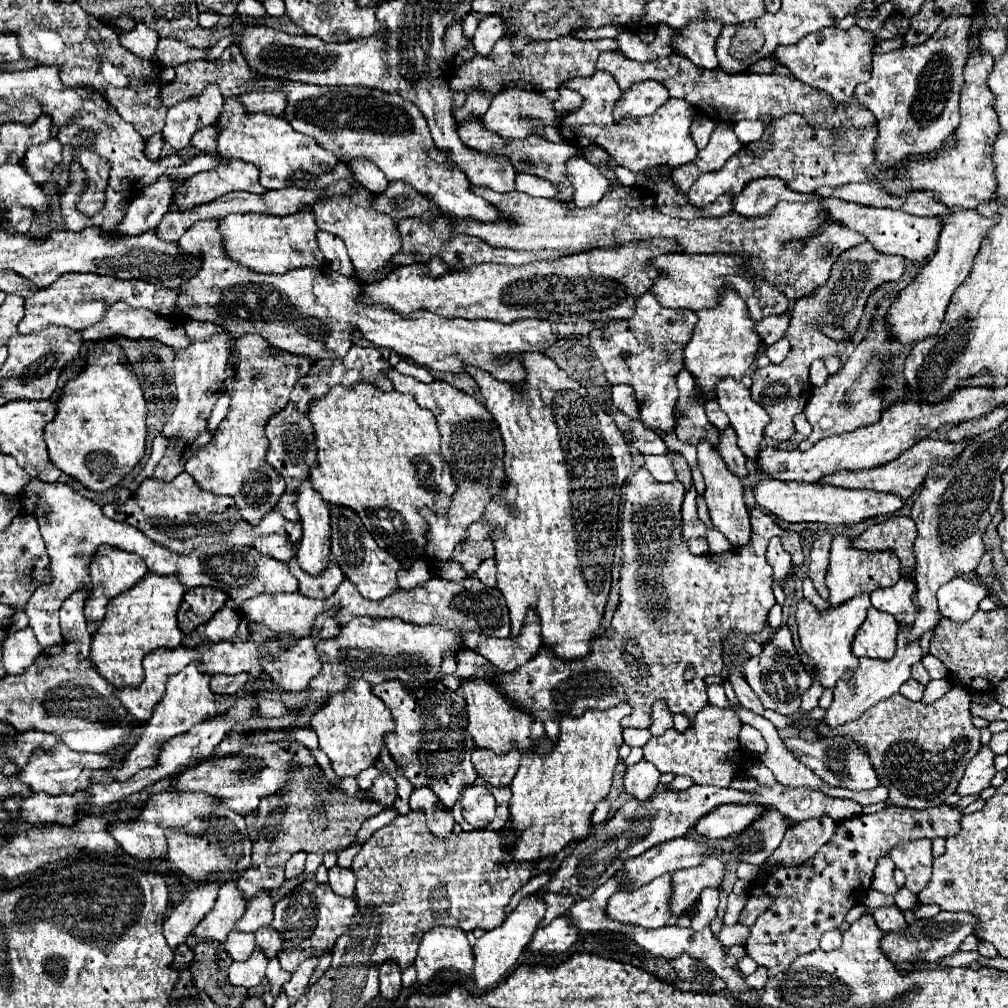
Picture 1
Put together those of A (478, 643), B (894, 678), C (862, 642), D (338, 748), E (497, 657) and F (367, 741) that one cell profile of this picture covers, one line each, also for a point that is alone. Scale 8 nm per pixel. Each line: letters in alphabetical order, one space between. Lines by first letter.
A E
B
C
D F

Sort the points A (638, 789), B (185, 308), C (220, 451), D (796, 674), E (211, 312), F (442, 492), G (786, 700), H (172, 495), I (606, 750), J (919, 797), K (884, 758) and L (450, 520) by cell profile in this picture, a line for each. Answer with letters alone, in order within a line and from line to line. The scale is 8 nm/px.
A
B E
C
D G
F
H
I
J K
L

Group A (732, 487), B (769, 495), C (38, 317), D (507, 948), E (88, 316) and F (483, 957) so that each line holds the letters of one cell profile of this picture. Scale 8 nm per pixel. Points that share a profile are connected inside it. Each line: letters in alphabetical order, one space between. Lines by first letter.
A
B
C E
D F

